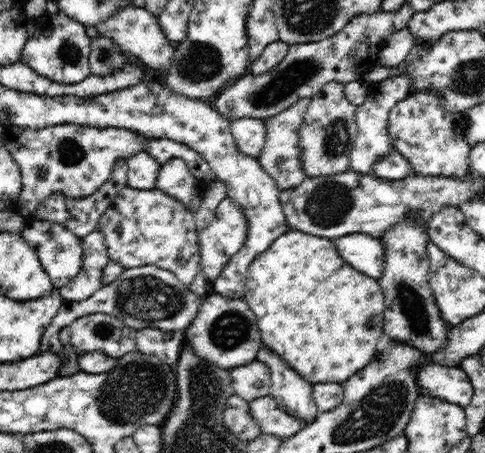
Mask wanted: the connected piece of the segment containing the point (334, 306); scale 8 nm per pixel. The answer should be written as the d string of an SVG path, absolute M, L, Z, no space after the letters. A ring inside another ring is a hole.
M287 230L282 236L277 237L275 241L263 252L258 255L247 270L247 281L243 297L246 304L250 306L251 311L257 315L257 325L263 337L263 346L271 349L273 353L279 355L281 360L287 363L295 372L299 373L305 381L311 385L319 383L337 383L343 384L350 377L364 369L378 355L376 345L383 333L383 315L382 311L386 308L384 304L384 295L378 280L367 277L364 273L352 268L340 255L332 240L308 233L295 230Z

